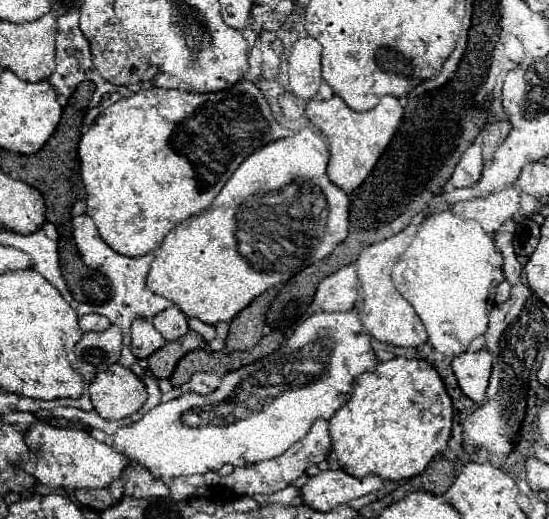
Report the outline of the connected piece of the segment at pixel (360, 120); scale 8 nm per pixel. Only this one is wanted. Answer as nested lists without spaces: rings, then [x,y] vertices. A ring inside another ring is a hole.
[[[334,95],[328,101],[310,99],[306,103],[306,117],[328,139],[328,147],[330,147],[328,179],[332,183],[336,183],[338,187],[342,187],[346,193],[352,193],[354,189],[358,189],[364,183],[364,179],[372,171],[380,151],[388,145],[388,141],[398,129],[398,123],[402,117],[402,107],[398,103],[398,97],[386,95],[380,99],[380,103],[374,109],[356,113],[356,111],[348,109],[340,97]]]

